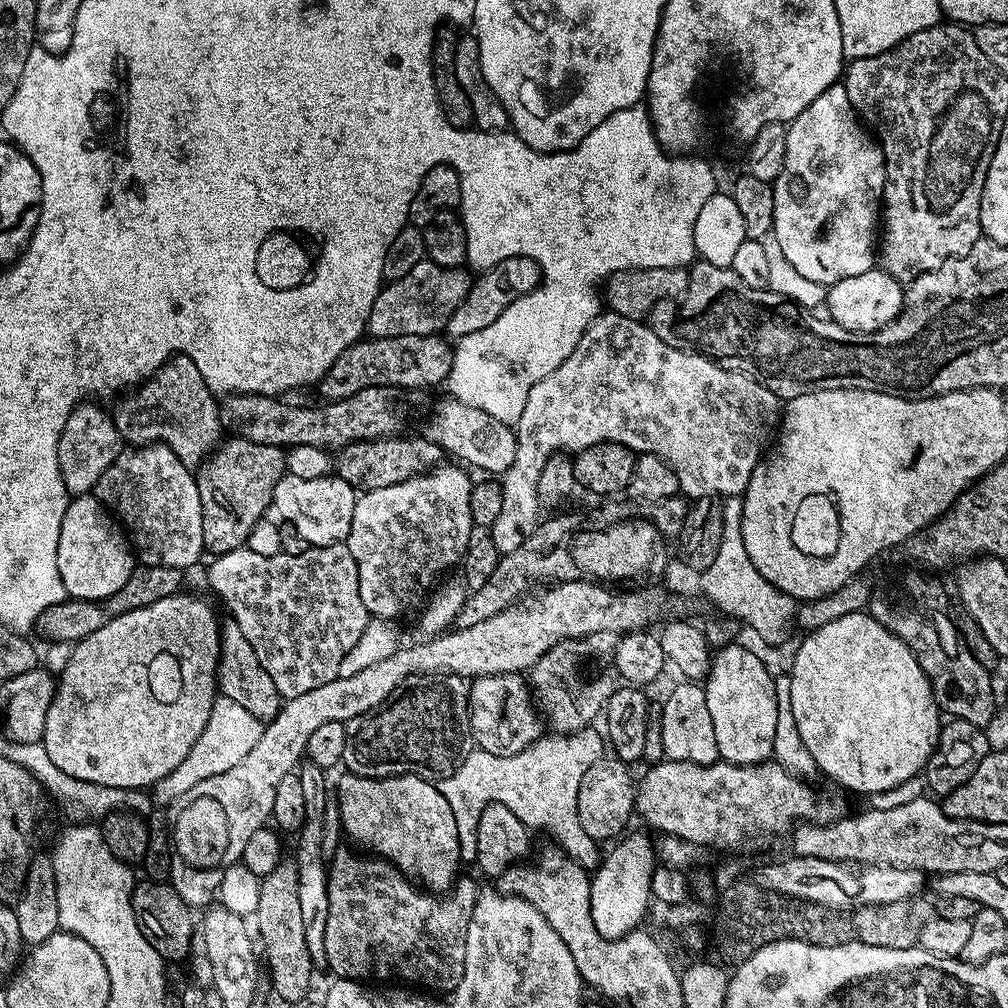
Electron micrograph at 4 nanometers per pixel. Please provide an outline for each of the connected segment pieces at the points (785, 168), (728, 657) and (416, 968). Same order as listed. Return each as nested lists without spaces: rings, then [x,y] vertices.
[[[843,83],[831,84],[802,114],[787,125],[786,158],[782,162],[782,174],[772,184],[774,190],[775,232],[786,262],[810,278],[810,282],[829,283],[828,275],[835,268],[844,268],[842,275],[854,278],[854,274],[866,274],[878,260],[878,225],[882,220],[882,201],[886,177],[884,174],[884,151],[870,135],[852,108]]]
[[[737,642],[725,648],[715,649],[712,665],[702,687],[706,694],[706,710],[710,710],[710,722],[714,725],[714,742],[718,742],[720,760],[726,764],[763,764],[773,759],[774,726],[778,722],[778,694],[774,672],[764,665],[756,652],[743,648]]]
[[[341,850],[331,857],[327,865],[328,897],[330,898],[330,914],[326,918],[326,968],[333,973],[333,977],[341,980],[358,980],[361,982],[399,982],[404,986],[415,986],[420,990],[427,990],[432,994],[450,994],[462,982],[462,973],[466,970],[466,932],[470,930],[470,918],[474,914],[474,902],[478,898],[480,888],[472,880],[457,879],[441,898],[409,880],[404,873],[398,871],[389,860],[376,854],[360,854],[351,856],[347,850]]]

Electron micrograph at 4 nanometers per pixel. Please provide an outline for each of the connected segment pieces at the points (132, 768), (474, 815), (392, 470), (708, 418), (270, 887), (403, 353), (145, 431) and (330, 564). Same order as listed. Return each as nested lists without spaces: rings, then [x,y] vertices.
[[[177,594],[170,598],[162,598],[162,602],[150,602],[150,606],[142,606],[142,610],[130,610],[126,614],[122,614],[118,618],[114,618],[114,622],[106,622],[106,626],[102,626],[102,630],[94,630],[94,634],[87,636],[85,640],[77,640],[72,653],[70,654],[70,662],[66,662],[66,670],[59,673],[56,692],[52,695],[50,702],[50,711],[46,713],[46,730],[44,731],[44,739],[42,743],[46,748],[46,753],[50,754],[50,759],[67,774],[73,778],[80,778],[83,781],[98,783],[101,786],[112,786],[122,788],[135,788],[148,790],[151,784],[156,784],[159,780],[167,778],[171,772],[181,771],[184,768],[184,759],[190,754],[190,750],[194,750],[194,742],[198,742],[198,738],[202,738],[202,730],[206,730],[206,722],[210,722],[210,710],[214,706],[218,695],[216,686],[216,671],[220,665],[220,626],[221,617],[216,617],[216,612],[203,600],[200,596],[184,596],[185,594]]]
[[[589,726],[571,734],[544,734],[526,750],[509,756],[473,750],[449,776],[439,781],[442,798],[450,802],[458,826],[461,861],[475,861],[476,831],[482,810],[491,804],[504,804],[530,830],[553,832],[555,843],[574,862],[589,870],[597,869],[602,859],[601,845],[590,838],[590,834],[582,830],[582,822],[578,822],[578,786],[582,786],[586,770],[606,752],[605,737],[594,729]]]
[[[397,434],[383,436],[381,440],[356,440],[352,444],[347,444],[335,453],[335,475],[342,477],[351,488],[369,492],[398,486],[398,482],[406,482],[410,478],[421,476],[424,472],[431,472],[445,459],[446,453],[423,434],[407,436]]]
[[[611,310],[601,311],[596,320],[590,322],[586,334],[582,334],[578,346],[574,346],[574,354],[570,354],[570,358],[566,358],[566,362],[562,362],[562,366],[558,366],[558,370],[554,370],[554,374],[546,374],[546,378],[542,378],[542,382],[538,382],[538,386],[534,386],[534,390],[530,390],[530,398],[526,398],[526,406],[522,409],[522,418],[518,418],[518,422],[514,426],[516,433],[514,462],[503,472],[502,479],[499,481],[502,490],[502,510],[499,511],[498,520],[491,526],[490,539],[502,554],[518,550],[518,546],[522,546],[522,542],[526,542],[526,538],[530,538],[536,533],[538,523],[536,491],[538,490],[538,478],[542,475],[542,466],[546,466],[546,462],[551,456],[575,454],[595,444],[605,444],[606,442],[621,444],[637,454],[649,452],[665,460],[675,470],[680,483],[680,492],[688,495],[689,501],[693,502],[704,496],[743,497],[746,486],[750,482],[750,474],[754,474],[754,466],[761,460],[769,447],[770,441],[777,431],[781,415],[782,401],[780,397],[774,395],[770,390],[766,390],[766,386],[759,384],[752,376],[741,372],[731,372],[729,368],[724,368],[717,361],[710,360],[707,356],[699,356],[696,352],[687,352],[678,350],[674,346],[666,346],[666,342],[662,342],[662,338],[658,338],[658,334],[654,334],[654,330],[648,327],[647,323],[622,318],[622,314]]]
[[[281,859],[274,870],[261,879],[260,886],[261,894],[254,915],[254,928],[262,945],[267,979],[268,976],[272,979],[272,988],[276,991],[278,999],[285,1000],[288,1004],[300,1004],[307,998],[308,991],[312,988],[314,965],[310,958],[310,950],[306,950],[306,934],[298,899],[298,870],[295,859]]]
[[[443,335],[435,336],[399,336],[398,338],[361,338],[352,344],[334,362],[334,366],[328,368],[323,380],[319,381],[318,389],[325,401],[331,402],[350,398],[367,388],[432,388],[435,384],[443,385],[448,377],[453,375],[452,348],[449,341]]]
[[[179,354],[170,357],[159,370],[124,398],[120,409],[114,412],[114,419],[125,445],[164,444],[174,450],[186,467],[195,469],[221,443],[217,397],[208,389],[198,366],[194,366],[190,358]]]
[[[341,542],[321,548],[309,546],[304,554],[299,555],[286,554],[280,551],[276,556],[270,557],[256,554],[245,546],[229,552],[221,552],[213,560],[216,561],[208,568],[208,584],[220,595],[221,602],[232,611],[229,612],[231,619],[236,620],[242,634],[246,634],[246,642],[250,642],[250,646],[254,646],[254,654],[258,654],[258,662],[262,662],[262,666],[266,666],[266,674],[270,674],[274,686],[278,686],[281,697],[287,698],[306,694],[306,690],[326,686],[326,682],[334,680],[340,675],[342,658],[346,658],[346,654],[350,654],[350,650],[354,650],[354,642],[358,642],[358,638],[362,638],[362,630],[366,630],[370,619],[366,606],[362,606],[362,594],[358,590],[358,566],[350,554],[347,543]]]

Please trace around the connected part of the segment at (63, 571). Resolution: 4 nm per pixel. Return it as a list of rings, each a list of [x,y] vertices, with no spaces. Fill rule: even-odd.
[[[93,493],[69,499],[58,538],[58,572],[65,593],[75,600],[101,600],[120,590],[135,567],[127,533],[107,507]]]

